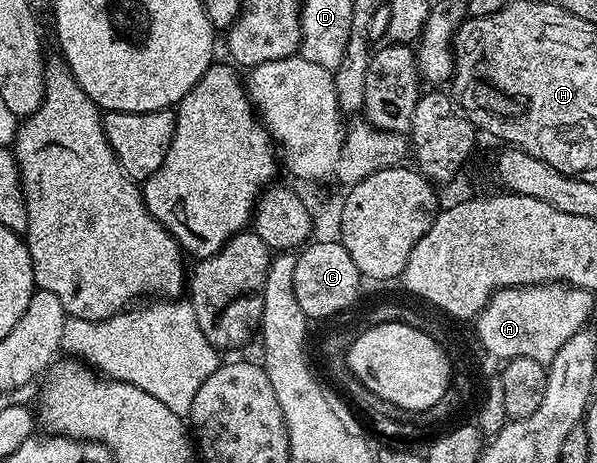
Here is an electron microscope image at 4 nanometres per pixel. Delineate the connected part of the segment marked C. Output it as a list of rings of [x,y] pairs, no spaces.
[[[340,239],[316,240],[304,245],[296,253],[295,262],[295,299],[306,318],[313,322],[347,311],[356,302],[363,285],[362,274],[351,259],[351,254],[347,254],[341,245]]]

